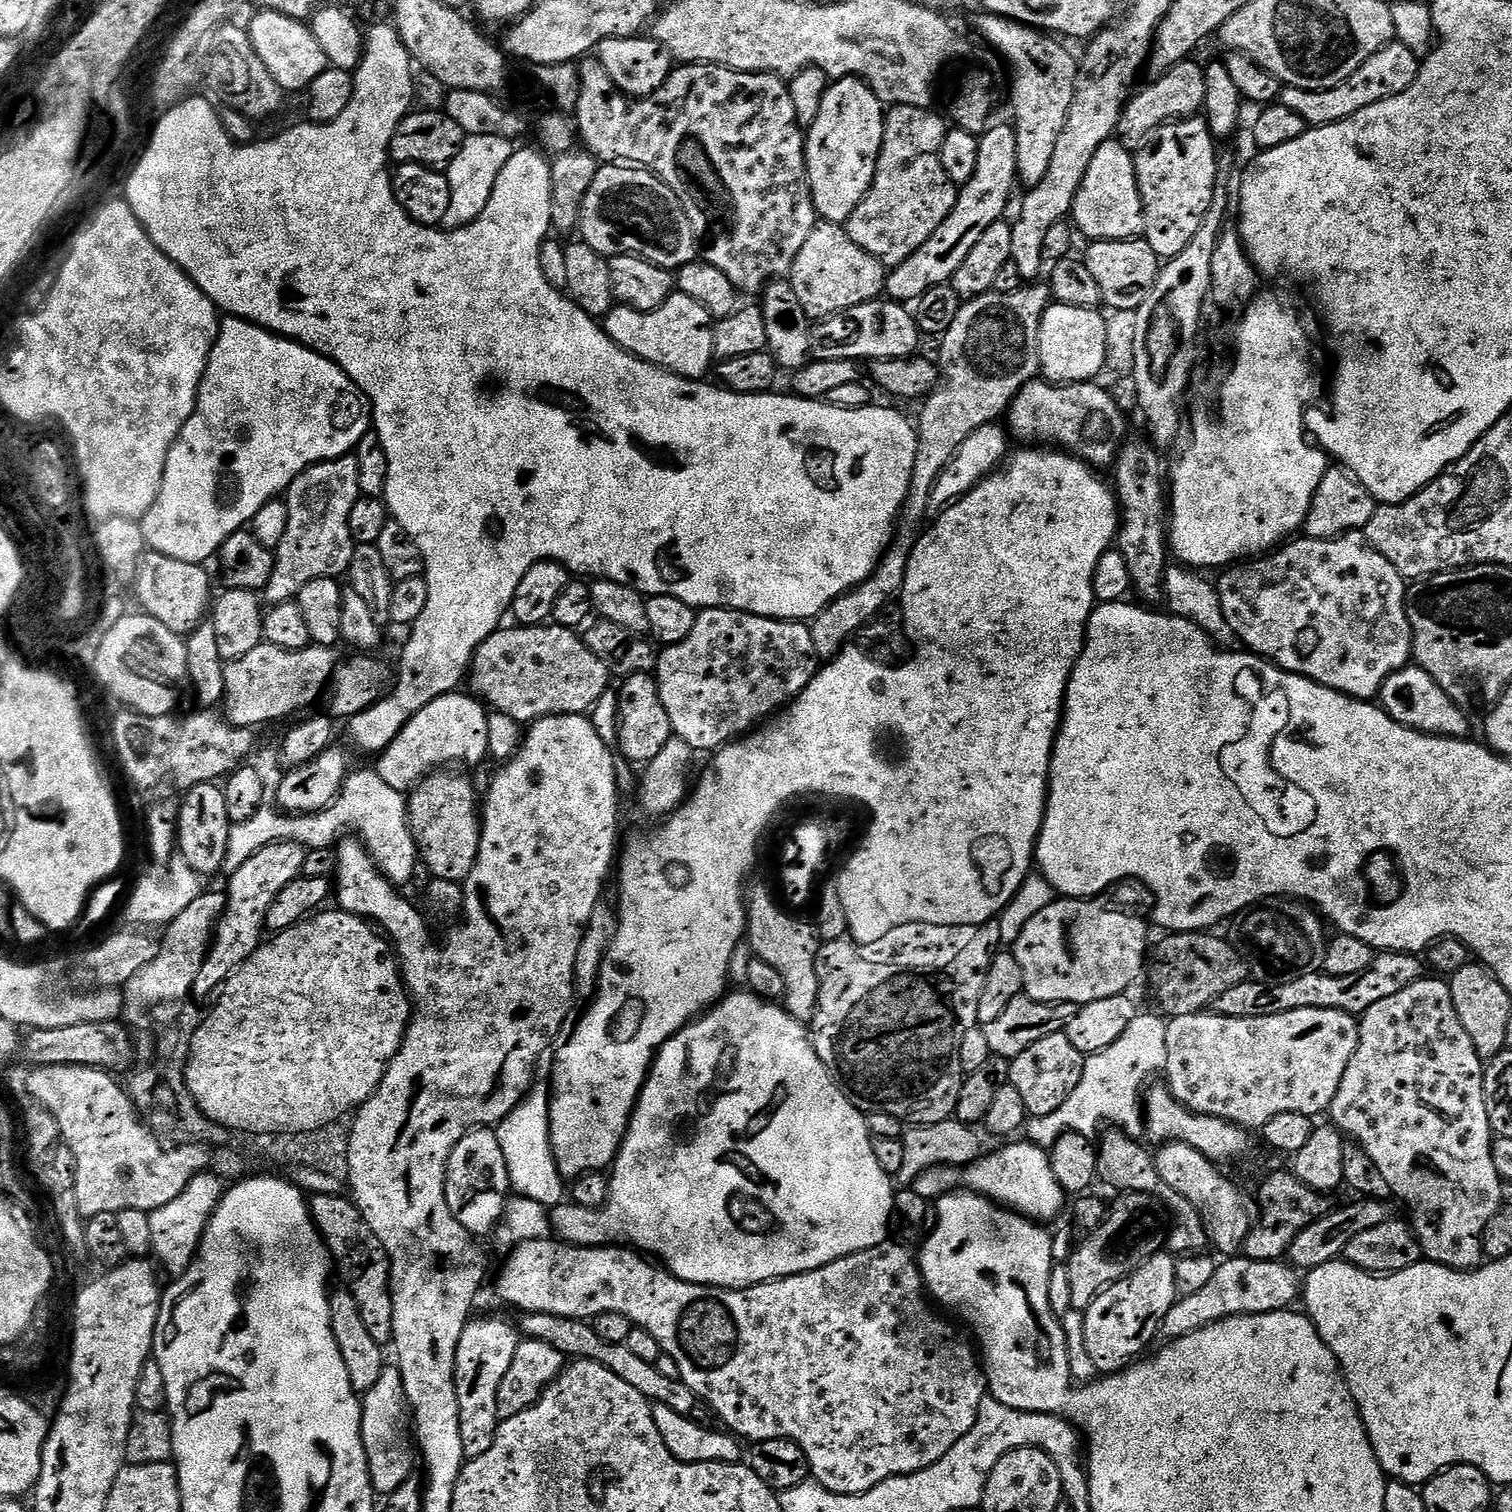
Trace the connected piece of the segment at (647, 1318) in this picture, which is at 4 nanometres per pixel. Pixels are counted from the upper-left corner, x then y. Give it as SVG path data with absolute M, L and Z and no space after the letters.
M559 1238L531 1240L522 1242L507 1253L508 1261L500 1272L496 1292L506 1303L521 1308L519 1311L524 1314L558 1314L558 1318L589 1322L595 1321L596 1317L602 1314L626 1314L626 1318L630 1318L635 1327L644 1328L658 1340L663 1355L678 1362L680 1379L686 1386L690 1386L690 1390L694 1390L694 1394L700 1397L715 1415L716 1412L720 1415L721 1422L725 1424L721 1425L729 1433L745 1441L748 1439L748 1442L793 1440L808 1456L808 1467L815 1483L821 1484L834 1494L853 1496L869 1492L874 1486L895 1476L909 1476L937 1464L963 1436L970 1434L970 1430L980 1418L980 1408L986 1399L984 1369L977 1349L973 1345L972 1349L962 1337L956 1336L955 1330L946 1321L939 1320L932 1313L933 1305L926 1299L918 1260L913 1249L911 1252L900 1244L892 1243L885 1242L865 1252L856 1252L852 1256L836 1260L813 1272L788 1276L785 1280L772 1280L769 1284L756 1284L752 1288L711 1288L705 1284L691 1284L680 1280L659 1263L624 1246L583 1248L577 1244L566 1244Z

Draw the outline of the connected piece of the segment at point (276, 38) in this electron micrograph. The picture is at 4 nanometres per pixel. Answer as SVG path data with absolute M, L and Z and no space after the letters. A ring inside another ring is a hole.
M263 10L255 13L252 24L247 25L248 36L252 39L254 50L258 50L258 58L266 62L266 70L280 83L281 88L289 93L307 89L318 74L326 67L324 55L320 53L318 42L314 38L311 27L307 23L291 20L283 16L281 12L265 12ZM280 44L293 44L296 53L291 56Z

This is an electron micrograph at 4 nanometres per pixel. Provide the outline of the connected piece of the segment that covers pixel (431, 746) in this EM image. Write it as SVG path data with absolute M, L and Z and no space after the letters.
M457 690L447 692L442 698L434 698L434 702L418 710L394 742L379 753L377 760L380 761L374 764L374 769L387 785L403 794L411 793L424 777L445 766L482 763L488 748L499 762L507 762L515 756L520 748L522 725L501 712L492 712L488 720L481 701L475 695L463 696L462 693Z

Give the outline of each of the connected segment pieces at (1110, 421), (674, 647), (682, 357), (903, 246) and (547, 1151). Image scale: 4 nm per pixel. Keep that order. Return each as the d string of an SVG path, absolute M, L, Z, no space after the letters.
M1037 378L1022 386L1006 411L1006 428L1028 446L1055 446L1086 464L1111 465L1116 459L1120 445L1129 435L1124 421L1125 409L1111 391L1093 382L1087 384L1051 384Z
M705 608L697 611L694 628L682 642L667 645L657 655L654 675L675 739L686 742L697 753L712 754L791 704L817 671L818 657L807 623L755 616L733 608Z
M673 294L664 304L649 312L614 306L603 317L602 327L605 334L631 356L656 364L676 376L684 376L687 380L703 381L707 377L704 375L707 372L709 375L713 367L714 321L709 312L694 302L694 298Z
M905 104L887 109L874 182L846 225L851 240L862 246L866 254L874 254L885 269L891 270L906 262L906 258L942 226L956 205L957 185L952 183L946 170L942 170L940 151L946 120L941 113L940 116L936 110Z
M536 1082L532 1091L524 1097L523 1104L502 1123L495 1125L498 1146L502 1146L502 1154L508 1167L508 1182L511 1191L517 1196L531 1198L534 1202L542 1202L550 1210L561 1207L566 1200L566 1180L560 1175L556 1165L556 1155L552 1149L550 1134L550 1088L547 1083Z

